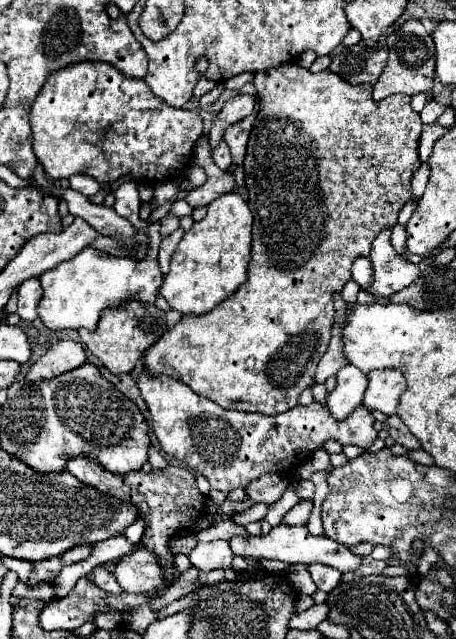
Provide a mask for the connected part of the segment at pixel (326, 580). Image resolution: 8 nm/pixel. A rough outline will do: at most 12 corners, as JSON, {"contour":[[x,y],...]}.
{"contour":[[307,565],[315,585],[325,593],[343,579],[341,571]]}

